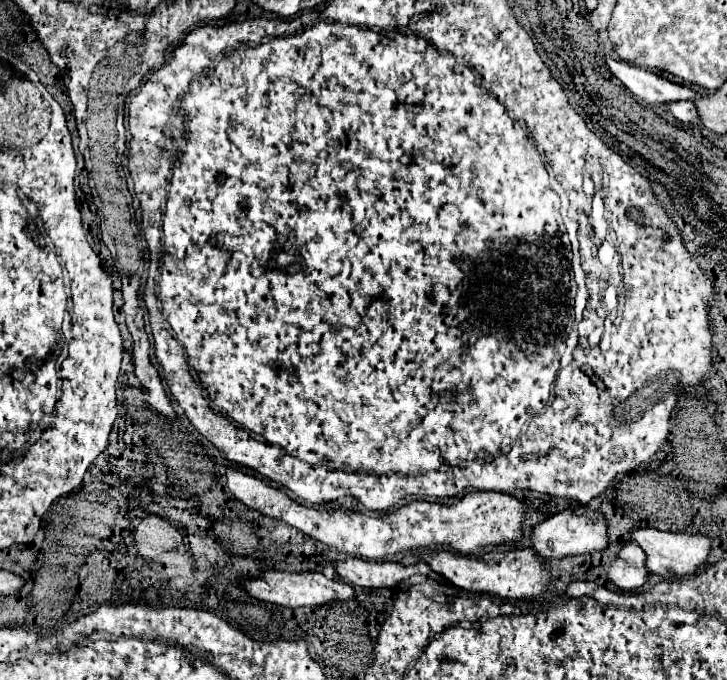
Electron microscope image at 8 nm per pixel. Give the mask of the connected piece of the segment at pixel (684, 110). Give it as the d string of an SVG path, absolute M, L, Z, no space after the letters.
M669 102L667 108L683 124L689 124L689 122L693 122L693 120L699 118L697 116L697 108L695 108L693 102Z

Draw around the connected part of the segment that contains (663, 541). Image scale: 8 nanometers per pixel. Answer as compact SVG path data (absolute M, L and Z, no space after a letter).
M639 528L639 530L631 530L627 538L635 540L641 546L641 550L647 554L647 570L661 574L665 578L695 574L711 552L711 540L703 534L689 536L683 532L659 532L653 528L643 528L643 530Z

